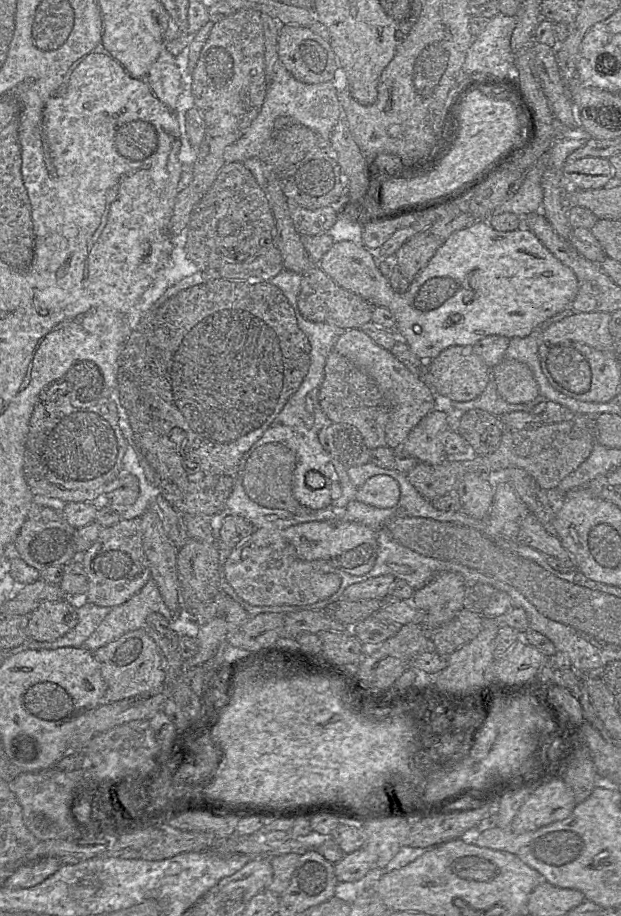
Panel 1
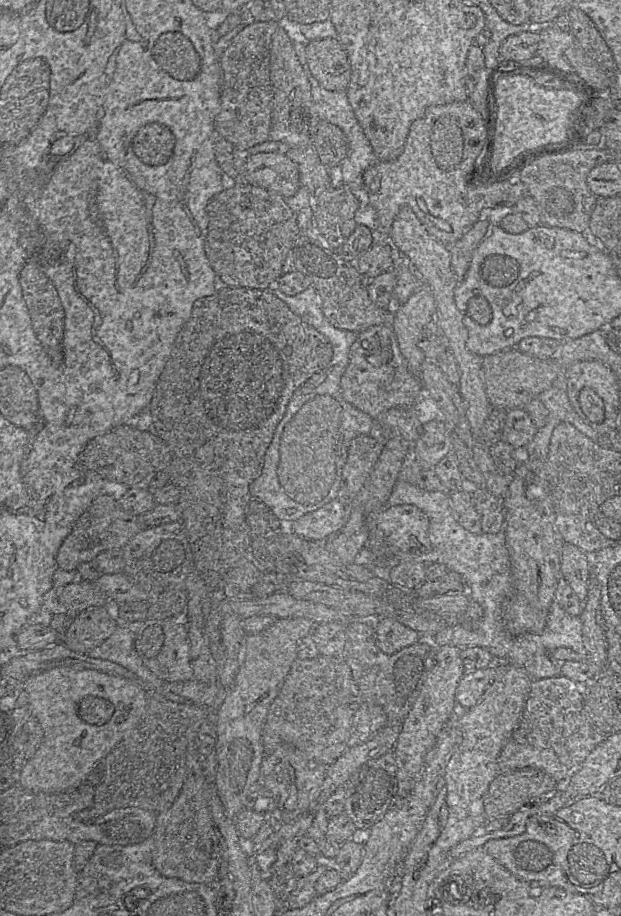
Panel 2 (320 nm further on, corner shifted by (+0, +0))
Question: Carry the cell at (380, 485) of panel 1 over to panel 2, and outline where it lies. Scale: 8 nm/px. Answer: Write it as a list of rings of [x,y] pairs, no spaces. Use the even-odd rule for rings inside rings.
[[[336,498],[286,525],[286,528],[307,540],[324,541],[343,526],[345,514],[346,506]]]

